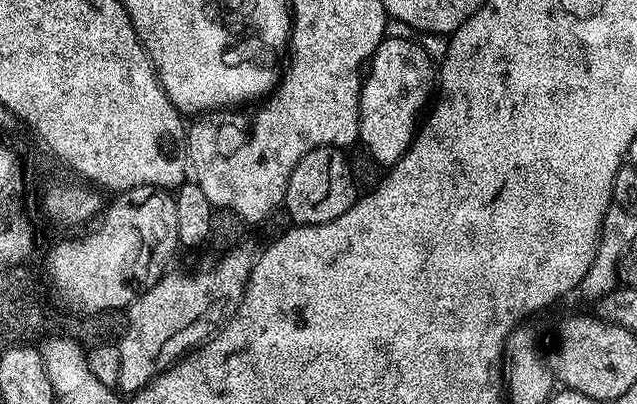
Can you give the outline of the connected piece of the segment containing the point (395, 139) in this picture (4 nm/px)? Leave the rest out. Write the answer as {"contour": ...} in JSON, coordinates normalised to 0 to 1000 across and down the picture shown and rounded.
{"contour":[[[645,92],[603,94],[579,149],[579,173],[564,228],[562,351],[570,354],[571,369],[592,401],[603,403],[608,418],[645,366],[645,347],[655,332],[655,307],[672,262],[670,243],[680,235],[680,149],[650,101]]]}

